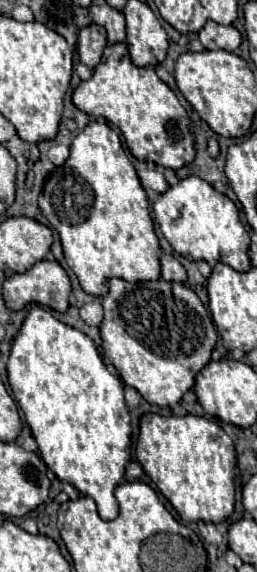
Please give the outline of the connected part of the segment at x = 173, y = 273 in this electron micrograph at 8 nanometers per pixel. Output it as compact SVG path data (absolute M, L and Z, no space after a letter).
M162 255L160 263L162 263L162 279L164 281L180 281L180 283L186 281L186 271L174 255Z

